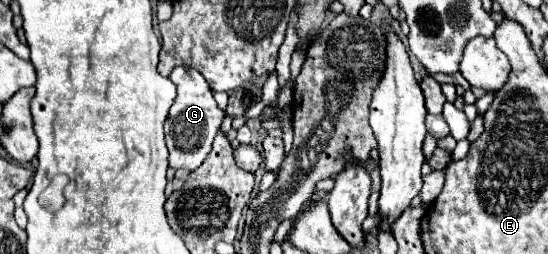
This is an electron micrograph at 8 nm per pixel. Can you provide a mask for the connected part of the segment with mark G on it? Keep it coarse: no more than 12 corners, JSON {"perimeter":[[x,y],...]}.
{"perimeter":[[176,66],[170,166],[192,172],[224,120],[204,76]]}

